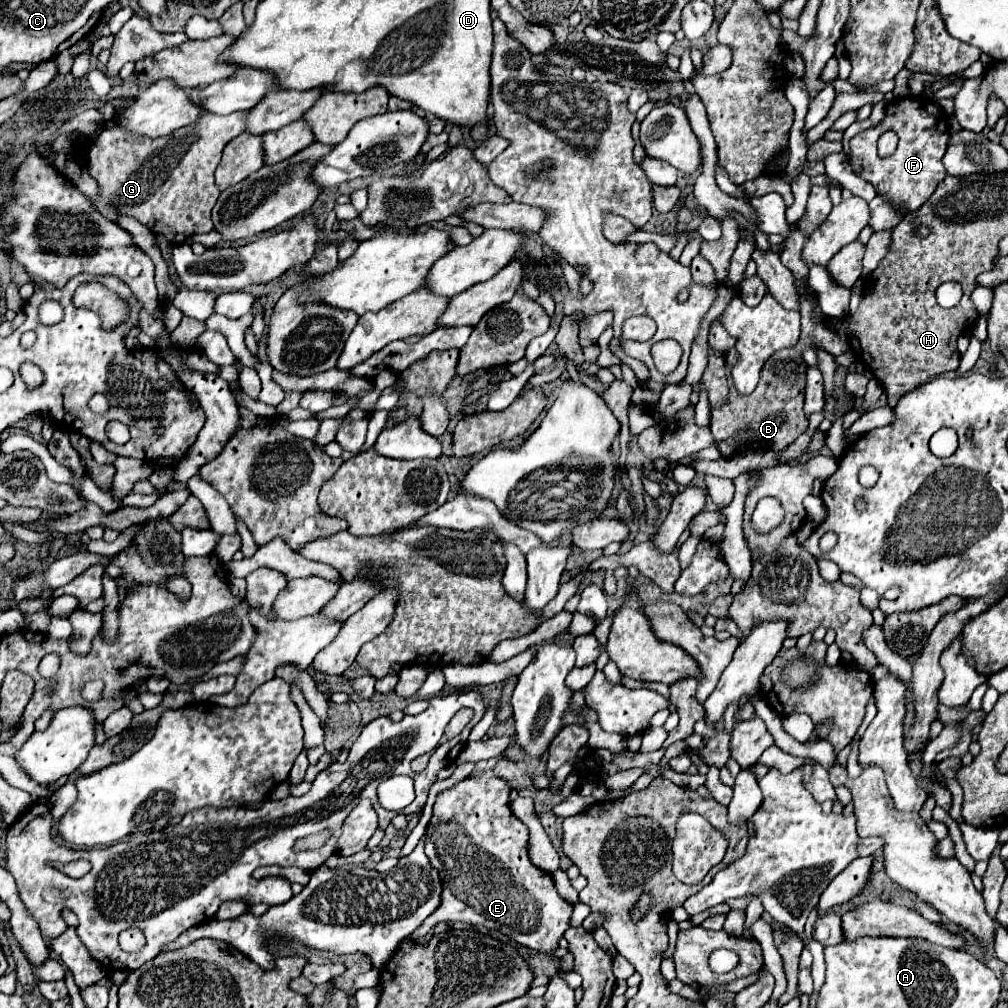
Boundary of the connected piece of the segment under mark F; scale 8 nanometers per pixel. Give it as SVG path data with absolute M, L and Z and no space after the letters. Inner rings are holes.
M925 96L893 100L887 106L885 118L877 128L865 130L849 140L849 164L853 172L873 184L877 194L891 202L901 214L919 210L935 192L937 184L947 176L941 158L947 152L949 126L945 124L945 116L939 114L939 108ZM887 130L893 130L899 136L899 144L893 156L881 158L877 154L877 140Z

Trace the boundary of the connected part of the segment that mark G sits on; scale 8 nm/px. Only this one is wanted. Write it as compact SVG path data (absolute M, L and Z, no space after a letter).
M235 112L229 116L199 114L197 122L183 126L163 138L135 138L119 128L103 130L91 150L87 172L99 184L99 196L89 198L93 208L99 210L109 222L117 224L119 216L133 216L143 226L147 226L155 236L165 236L169 244L183 244L193 234L205 234L213 230L211 210L219 198L219 188L213 182L213 172L221 160L221 152L227 142L245 130L245 112Z

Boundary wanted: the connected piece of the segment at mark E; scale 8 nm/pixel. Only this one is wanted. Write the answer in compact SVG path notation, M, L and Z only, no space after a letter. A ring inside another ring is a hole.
M493 770L467 776L465 780L437 794L433 816L425 832L425 854L431 858L431 864L443 878L443 902L439 910L435 910L435 914L431 914L423 922L423 926L419 926L415 934L411 934L411 942L421 940L439 922L469 922L487 930L499 930L533 950L553 954L559 948L559 938L571 926L569 918L573 906L557 894L551 874L531 864L527 856L529 832L527 826L509 810L509 794L509 784L495 776Z

